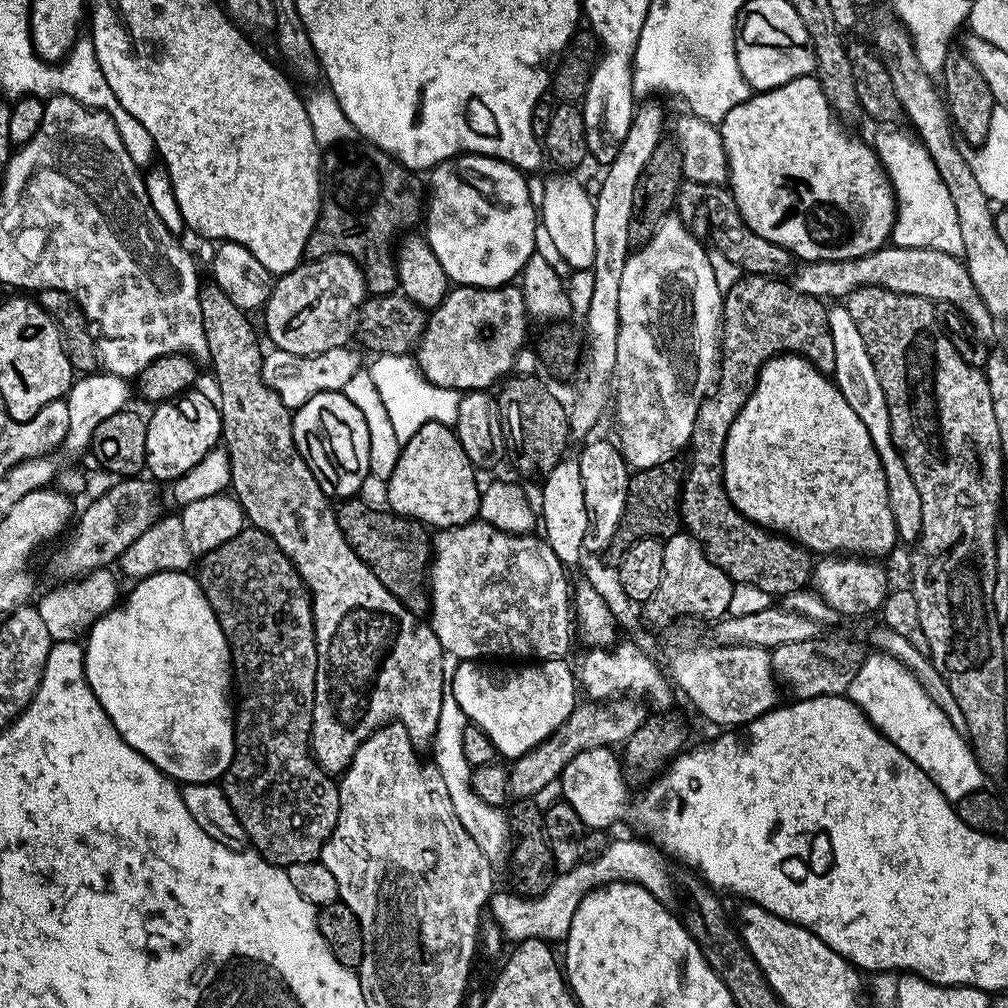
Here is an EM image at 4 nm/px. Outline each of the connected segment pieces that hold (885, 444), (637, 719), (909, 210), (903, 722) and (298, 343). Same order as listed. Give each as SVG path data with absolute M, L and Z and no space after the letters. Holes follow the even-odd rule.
M846 306L829 307L828 325L830 338L834 338L834 358L836 359L834 383L846 398L846 402L850 402L854 414L862 418L866 430L870 430L870 438L878 450L878 458L886 474L886 490L890 494L890 510L894 510L897 537L903 543L905 540L908 546L915 545L922 530L922 498L918 494L918 486L914 486L914 478L906 470L906 462L900 456L900 449L892 440L890 414L886 406L886 394L882 394L882 382L878 382L874 362L866 350L866 342L862 342L862 334L858 334L858 326L854 318L850 318L850 310Z
M616 698L609 704L601 701L584 700L577 703L562 726L542 741L534 750L511 761L508 790L516 798L536 798L547 784L555 785L562 770L575 753L600 747L613 747L627 743L634 731L648 717L643 701L636 698ZM617 744L617 745L616 745Z
M888 126L880 130L874 139L876 156L884 165L884 173L896 193L896 221L892 227L891 243L898 248L929 248L963 257L962 230L958 226L958 210L954 210L950 190L946 190L946 182L942 182L938 166L934 166L919 139L900 131L904 130Z
M872 655L876 656L863 657L860 669L848 687L850 699L891 744L898 746L906 758L913 760L936 783L946 799L955 802L966 794L981 791L986 777L974 758L965 733L952 725L950 718L946 718L906 665L892 656Z
M330 254L317 260L301 262L285 276L275 277L272 293L262 309L264 332L268 335L271 347L277 352L291 356L317 356L326 350L345 347L350 340L350 329L354 324L357 309L369 295L362 270L348 256Z

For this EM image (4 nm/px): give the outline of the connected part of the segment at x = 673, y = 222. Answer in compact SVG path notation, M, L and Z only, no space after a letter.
M669 214L658 226L654 238L646 242L642 247L635 249L625 262L622 273L622 284L619 287L618 297L618 342L617 342L617 366L615 380L612 384L611 403L616 408L616 432L620 435L618 447L624 455L624 461L629 469L639 470L658 466L662 462L679 457L687 449L694 430L694 418L698 414L698 406L704 401L713 387L718 375L718 361L720 359L720 341L722 339L722 313L724 311L724 297L714 282L714 269L710 267L708 248L697 240L693 232L675 214Z

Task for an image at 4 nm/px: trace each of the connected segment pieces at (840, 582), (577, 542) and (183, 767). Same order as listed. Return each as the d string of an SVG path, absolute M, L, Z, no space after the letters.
M824 554L812 565L811 591L820 595L820 600L828 608L833 608L840 616L868 616L871 612L879 613L888 597L888 572L876 558L861 558L855 554Z
M572 454L565 456L541 484L543 486L538 510L542 530L544 526L543 537L564 566L572 568L579 562L580 556L583 557L586 529L589 526L579 457Z
M159 572L144 580L137 580L131 586L133 588L132 593L128 596L128 601L117 603L86 632L88 644L83 645L86 682L90 686L94 698L98 698L102 710L106 710L110 722L118 730L120 737L134 750L138 750L138 754L142 754L150 762L154 762L154 766L158 766L158 770L165 772L170 780L175 780L181 785L211 784L219 781L234 758L234 746L236 745L234 704L231 699L228 701L228 692L230 696L234 688L232 655L226 638L222 634L222 626L218 626L218 618L206 598L206 594L200 589L200 581L195 575L188 572Z

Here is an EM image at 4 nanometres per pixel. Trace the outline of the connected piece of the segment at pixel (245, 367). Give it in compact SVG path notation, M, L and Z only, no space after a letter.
M214 282L201 283L200 305L202 306L202 326L208 343L208 360L210 365L212 364L213 374L216 375L216 388L220 391L220 400L218 399L220 434L223 447L227 449L229 456L231 495L235 496L236 501L242 506L247 523L251 527L262 529L270 538L274 538L276 545L284 551L286 558L290 558L290 562L296 568L296 573L304 579L304 584L312 594L312 621L316 631L318 666L316 667L316 689L314 690L314 706L312 707L312 743L310 747L316 765L329 774L343 773L349 762L352 761L352 756L358 750L358 746L366 738L370 738L370 734L374 734L385 724L393 722L406 726L406 730L414 742L431 741L438 726L438 714L442 714L442 698L446 691L446 668L444 672L446 653L444 647L438 642L431 623L421 622L413 612L406 610L406 606L402 602L398 602L398 598L394 598L394 594L390 594L390 590L386 590L386 586L382 586L382 582L378 582L376 575L364 565L362 558L358 558L358 554L354 554L354 550L346 542L346 538L338 526L333 501L322 490L322 486L318 486L318 478L314 478L310 466L306 466L306 462L294 442L294 434L292 433L293 409L287 408L282 402L282 398L278 398L278 394L274 394L274 390L270 390L270 386L266 386L266 382L262 378L262 370L260 369L262 351L260 352L260 344L256 341L256 334L248 322L249 313L245 309L234 306L234 302L230 302L230 298L226 298L224 291Z

